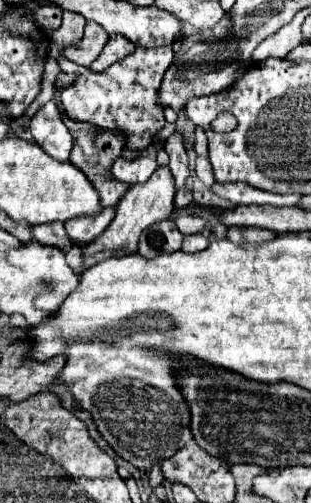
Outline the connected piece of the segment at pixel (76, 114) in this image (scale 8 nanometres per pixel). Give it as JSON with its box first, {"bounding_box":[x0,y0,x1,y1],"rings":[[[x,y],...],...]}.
{"bounding_box":[49,43,174,151],"rings":[[[55,43],[49,47],[49,55],[59,61],[61,71],[77,75],[75,81],[61,91],[61,105],[65,115],[73,121],[91,123],[103,131],[121,133],[125,145],[131,151],[141,151],[157,141],[157,133],[165,127],[163,105],[157,103],[157,93],[165,71],[174,60],[172,46],[137,47],[133,55],[119,59],[105,71],[89,71],[89,67],[79,67],[69,59],[63,59],[59,49],[55,55]]]}

